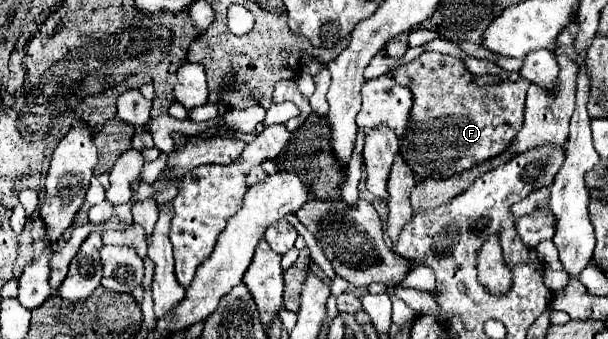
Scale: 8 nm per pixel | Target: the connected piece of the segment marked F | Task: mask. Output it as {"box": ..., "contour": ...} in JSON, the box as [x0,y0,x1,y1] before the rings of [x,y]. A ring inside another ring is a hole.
{"box":[393,52,531,178],"contour":[[[423,52],[409,64],[401,64],[393,70],[393,80],[397,84],[403,84],[413,94],[413,106],[411,106],[411,124],[407,126],[407,136],[403,136],[399,154],[403,156],[405,164],[413,170],[415,178],[449,178],[459,172],[471,170],[473,166],[497,156],[503,152],[509,142],[515,138],[523,124],[523,112],[525,112],[525,92],[531,82],[528,80],[505,80],[495,86],[475,86],[471,82],[471,74],[465,70],[465,66],[449,54],[439,52]]]}

